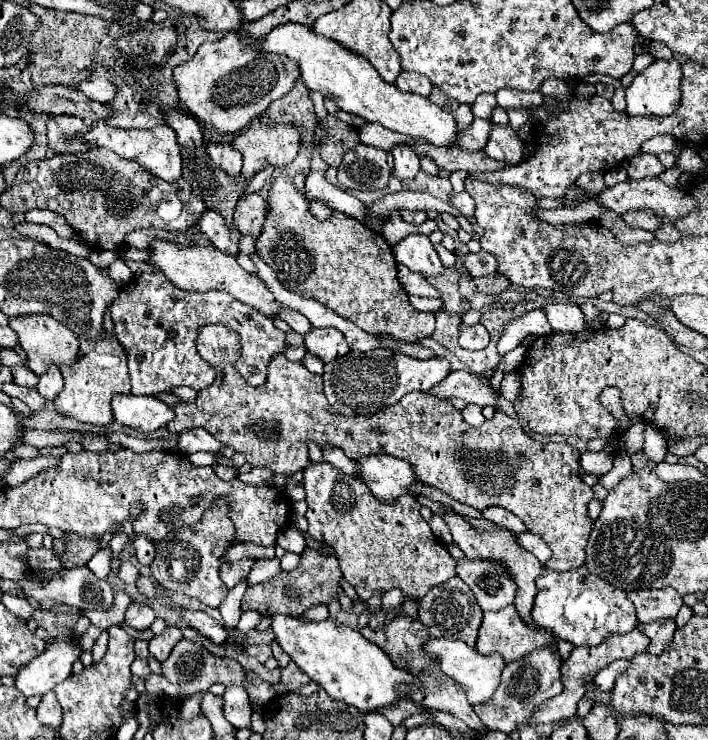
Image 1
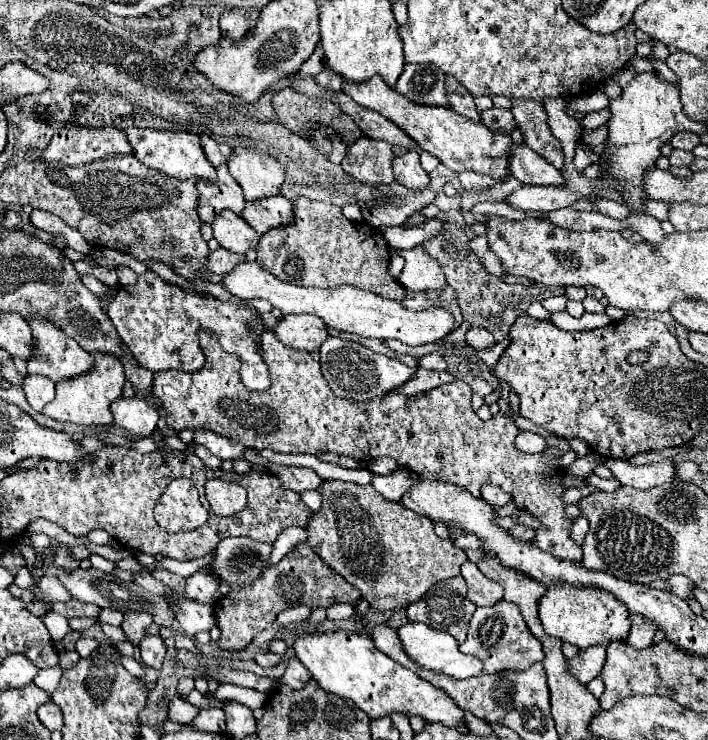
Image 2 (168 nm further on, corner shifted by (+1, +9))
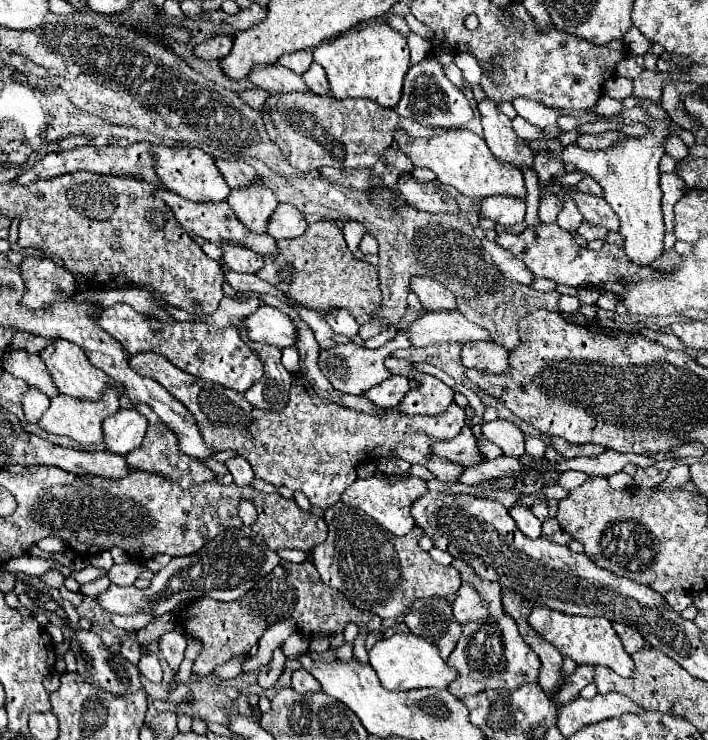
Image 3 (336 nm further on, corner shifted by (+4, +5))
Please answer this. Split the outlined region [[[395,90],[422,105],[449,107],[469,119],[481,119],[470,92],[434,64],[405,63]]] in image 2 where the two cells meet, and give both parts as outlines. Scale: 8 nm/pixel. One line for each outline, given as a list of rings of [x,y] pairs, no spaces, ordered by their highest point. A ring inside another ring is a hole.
[[[405,63],[395,90],[422,105],[449,107],[445,90],[445,74],[434,64]]]
[[[450,75],[445,76],[445,90],[449,108],[455,109],[474,121],[481,119],[481,114],[478,114],[475,107],[474,98],[466,88],[459,85],[456,78]]]

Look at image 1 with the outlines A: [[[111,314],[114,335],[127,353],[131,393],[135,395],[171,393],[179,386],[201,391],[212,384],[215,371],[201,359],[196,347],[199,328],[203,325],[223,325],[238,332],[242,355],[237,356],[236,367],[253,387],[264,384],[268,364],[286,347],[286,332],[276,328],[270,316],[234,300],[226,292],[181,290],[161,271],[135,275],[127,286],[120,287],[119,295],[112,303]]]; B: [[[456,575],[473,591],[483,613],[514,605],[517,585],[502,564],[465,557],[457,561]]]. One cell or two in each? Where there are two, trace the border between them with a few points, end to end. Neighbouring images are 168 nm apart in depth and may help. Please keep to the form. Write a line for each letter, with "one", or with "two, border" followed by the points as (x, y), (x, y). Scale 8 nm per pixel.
A: one
B: one

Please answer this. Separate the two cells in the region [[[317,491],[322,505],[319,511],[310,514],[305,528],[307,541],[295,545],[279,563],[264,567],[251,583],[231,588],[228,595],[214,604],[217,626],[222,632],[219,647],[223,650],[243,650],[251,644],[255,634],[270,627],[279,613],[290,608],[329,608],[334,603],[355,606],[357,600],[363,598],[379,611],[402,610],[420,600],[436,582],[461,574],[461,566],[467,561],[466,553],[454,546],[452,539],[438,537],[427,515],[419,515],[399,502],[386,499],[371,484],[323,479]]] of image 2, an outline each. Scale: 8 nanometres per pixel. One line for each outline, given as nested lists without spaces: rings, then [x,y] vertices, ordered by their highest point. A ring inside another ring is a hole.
[[[323,479],[317,491],[319,491],[321,495],[322,505],[319,511],[310,514],[307,527],[305,528],[307,529],[307,541],[319,557],[322,558],[324,563],[327,563],[333,571],[341,575],[348,584],[357,587],[358,591],[360,591],[361,598],[365,599],[374,609],[379,609],[379,611],[390,611],[390,609],[402,610],[411,603],[420,600],[436,582],[457,577],[457,575],[461,574],[461,566],[467,561],[466,553],[459,547],[454,546],[452,539],[438,537],[438,534],[434,532],[432,520],[430,520],[427,515],[419,515],[419,513],[414,513],[414,511],[406,509],[406,507],[399,502],[386,499],[386,497],[374,489],[374,486],[371,484],[358,485],[358,483],[352,481]]]
[[[304,541],[295,545],[294,549],[289,551],[279,563],[271,567],[264,567],[257,579],[246,585],[231,588],[228,595],[220,599],[220,602],[214,604],[217,626],[222,632],[219,638],[219,647],[223,650],[243,650],[251,644],[252,639],[255,638],[255,634],[270,627],[276,621],[279,613],[287,611],[290,608],[297,606],[307,606],[312,609],[316,607],[329,608],[334,603],[350,603],[352,606],[355,606],[355,603],[359,599],[361,599],[361,594],[357,587],[348,584],[341,575],[333,571],[319,557],[308,541]]]

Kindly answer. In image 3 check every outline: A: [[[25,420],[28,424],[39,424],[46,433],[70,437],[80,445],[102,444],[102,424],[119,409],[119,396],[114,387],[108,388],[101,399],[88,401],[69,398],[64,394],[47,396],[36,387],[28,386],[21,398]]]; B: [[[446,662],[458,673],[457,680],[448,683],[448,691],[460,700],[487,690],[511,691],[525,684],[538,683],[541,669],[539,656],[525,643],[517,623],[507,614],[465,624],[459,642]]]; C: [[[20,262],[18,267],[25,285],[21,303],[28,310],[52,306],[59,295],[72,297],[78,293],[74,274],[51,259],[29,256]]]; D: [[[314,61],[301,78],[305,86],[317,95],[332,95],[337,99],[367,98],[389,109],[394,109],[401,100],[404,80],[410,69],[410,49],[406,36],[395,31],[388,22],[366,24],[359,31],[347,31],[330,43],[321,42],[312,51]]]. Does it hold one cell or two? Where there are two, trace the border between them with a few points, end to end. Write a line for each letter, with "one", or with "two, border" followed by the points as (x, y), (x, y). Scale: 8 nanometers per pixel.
A: two, border (51, 397), (49, 399), (49, 406), (38, 419), (38, 423)
B: one
C: one
D: two, border (316, 61), (325, 73), (331, 94)

